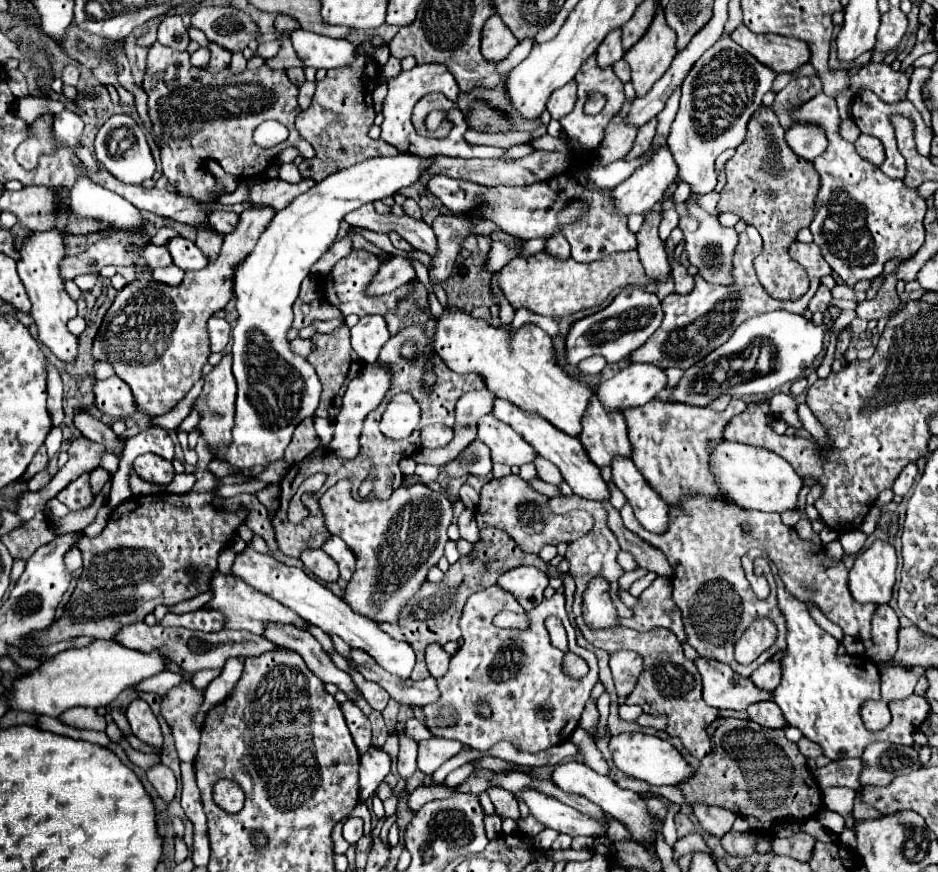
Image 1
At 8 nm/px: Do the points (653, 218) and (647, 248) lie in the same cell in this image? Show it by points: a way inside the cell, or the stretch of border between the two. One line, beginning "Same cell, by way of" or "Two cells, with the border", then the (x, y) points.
Same cell, by way of (645, 233)

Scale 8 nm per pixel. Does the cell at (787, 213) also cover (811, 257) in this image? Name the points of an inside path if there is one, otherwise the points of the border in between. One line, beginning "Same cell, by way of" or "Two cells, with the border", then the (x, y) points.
Two cells, with the border (775, 298), (779, 300), (796, 300), (808, 292), (808, 274), (787, 252), (788, 247), (797, 240)

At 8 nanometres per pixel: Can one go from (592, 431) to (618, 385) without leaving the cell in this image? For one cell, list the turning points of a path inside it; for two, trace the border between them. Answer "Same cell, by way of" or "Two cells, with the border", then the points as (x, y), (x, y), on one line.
Two cells, with the border (597, 393), (597, 398), (600, 399), (602, 405), (605, 407), (605, 410), (608, 410), (609, 412), (623, 410)

